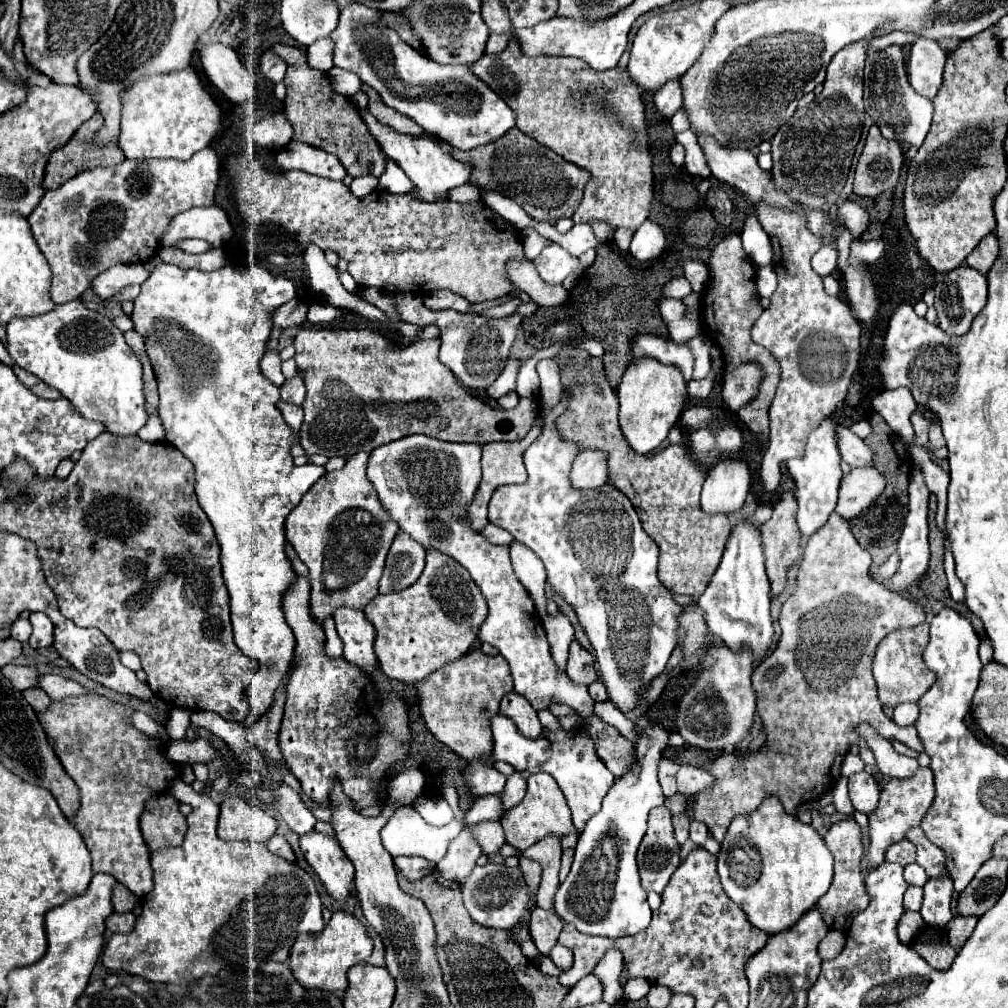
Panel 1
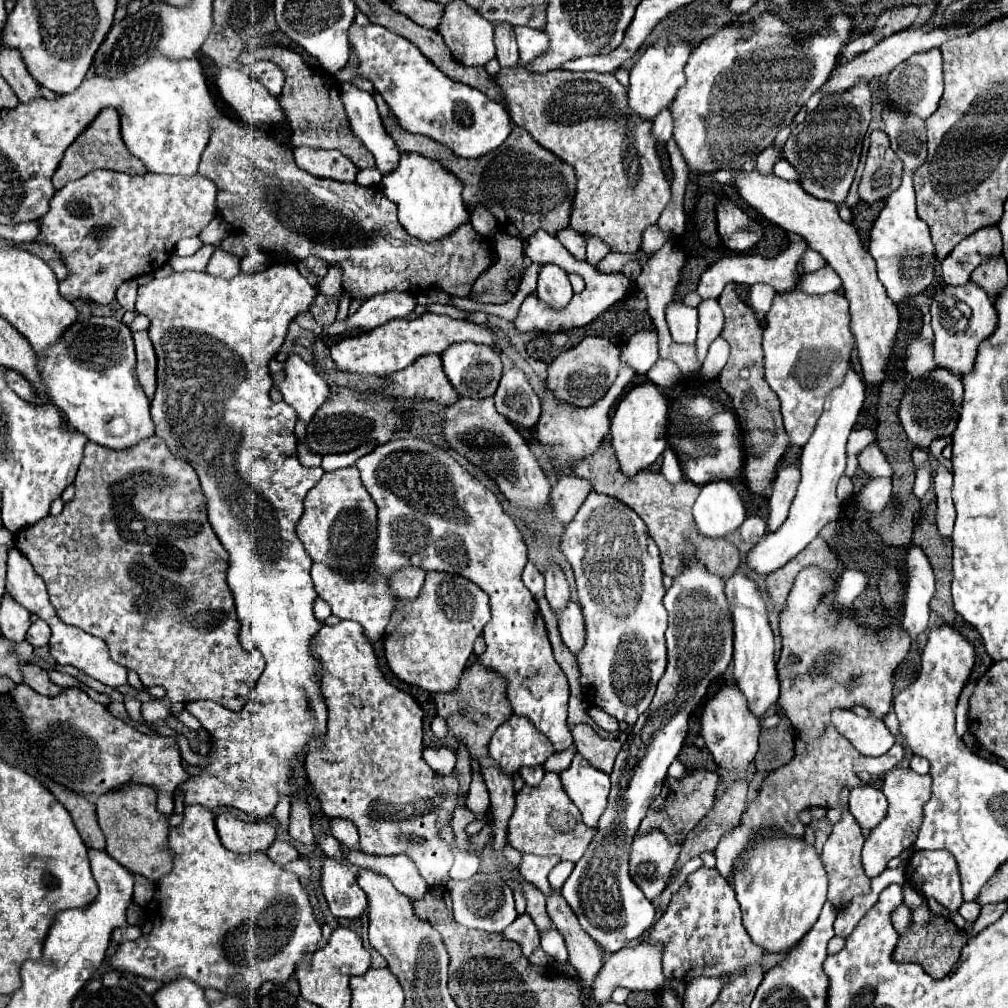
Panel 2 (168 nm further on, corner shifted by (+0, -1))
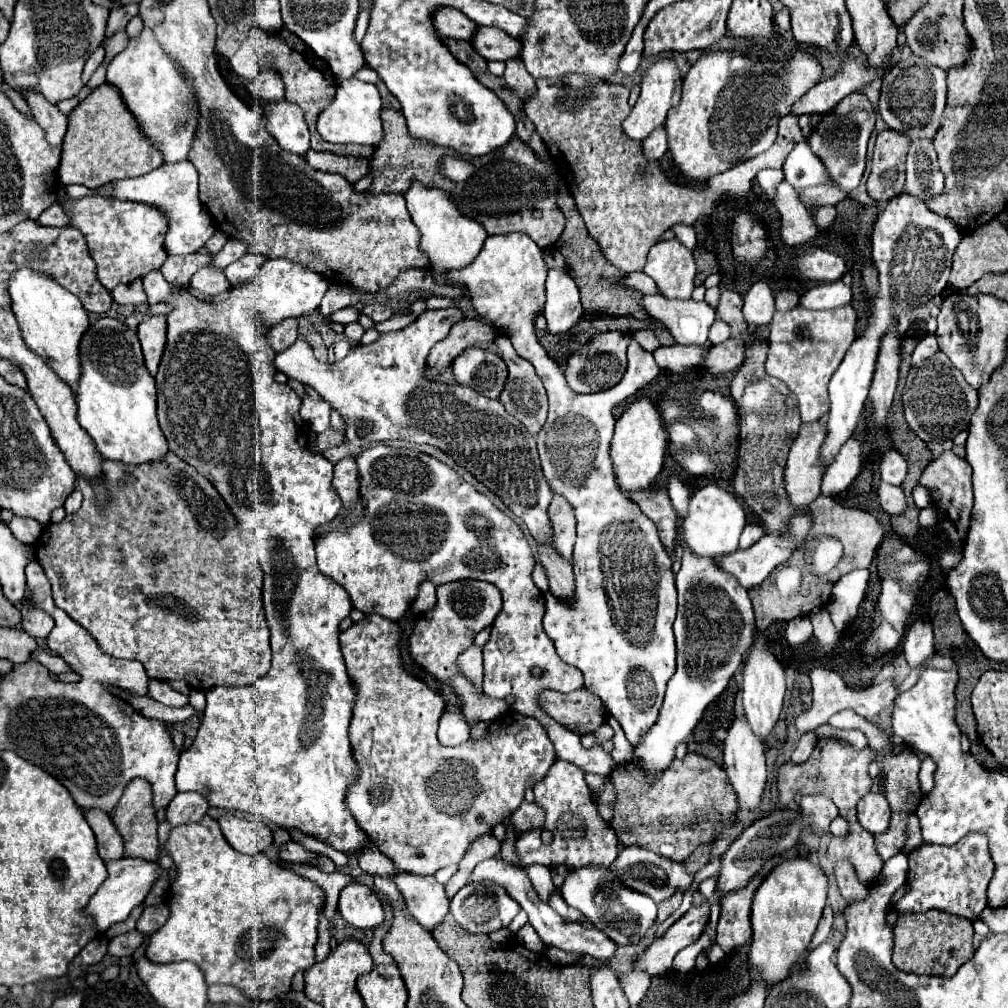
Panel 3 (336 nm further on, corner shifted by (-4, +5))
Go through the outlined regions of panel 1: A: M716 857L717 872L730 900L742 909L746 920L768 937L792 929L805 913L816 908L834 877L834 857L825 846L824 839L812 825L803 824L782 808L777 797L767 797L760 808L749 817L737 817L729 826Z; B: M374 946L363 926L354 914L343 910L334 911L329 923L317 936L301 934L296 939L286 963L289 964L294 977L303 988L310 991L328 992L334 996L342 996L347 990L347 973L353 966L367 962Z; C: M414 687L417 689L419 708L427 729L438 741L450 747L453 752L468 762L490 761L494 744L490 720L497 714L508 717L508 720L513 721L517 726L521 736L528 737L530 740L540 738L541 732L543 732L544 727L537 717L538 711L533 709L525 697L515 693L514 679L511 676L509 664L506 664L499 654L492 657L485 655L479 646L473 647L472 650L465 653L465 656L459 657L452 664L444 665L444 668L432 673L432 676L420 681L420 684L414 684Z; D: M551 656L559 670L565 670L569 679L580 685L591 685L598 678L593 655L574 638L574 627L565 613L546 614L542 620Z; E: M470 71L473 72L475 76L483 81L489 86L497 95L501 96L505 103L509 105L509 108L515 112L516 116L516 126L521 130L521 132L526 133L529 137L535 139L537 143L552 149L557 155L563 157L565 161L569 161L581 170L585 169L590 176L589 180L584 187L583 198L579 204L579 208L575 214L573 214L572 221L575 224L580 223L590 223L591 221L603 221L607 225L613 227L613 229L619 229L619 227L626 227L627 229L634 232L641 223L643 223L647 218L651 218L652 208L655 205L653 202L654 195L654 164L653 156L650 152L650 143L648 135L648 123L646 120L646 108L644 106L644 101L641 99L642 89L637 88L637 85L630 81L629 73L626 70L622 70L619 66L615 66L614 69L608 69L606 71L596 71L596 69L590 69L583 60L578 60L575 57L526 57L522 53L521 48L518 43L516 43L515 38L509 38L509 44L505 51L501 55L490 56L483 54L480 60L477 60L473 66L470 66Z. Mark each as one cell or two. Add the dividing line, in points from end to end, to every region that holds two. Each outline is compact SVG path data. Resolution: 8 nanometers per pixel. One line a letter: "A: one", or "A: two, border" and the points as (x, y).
A: one
B: one
C: two, border (513, 691), (509, 691), (500, 701), (499, 713)
D: two, border (573, 637), (568, 646), (565, 669)
E: one

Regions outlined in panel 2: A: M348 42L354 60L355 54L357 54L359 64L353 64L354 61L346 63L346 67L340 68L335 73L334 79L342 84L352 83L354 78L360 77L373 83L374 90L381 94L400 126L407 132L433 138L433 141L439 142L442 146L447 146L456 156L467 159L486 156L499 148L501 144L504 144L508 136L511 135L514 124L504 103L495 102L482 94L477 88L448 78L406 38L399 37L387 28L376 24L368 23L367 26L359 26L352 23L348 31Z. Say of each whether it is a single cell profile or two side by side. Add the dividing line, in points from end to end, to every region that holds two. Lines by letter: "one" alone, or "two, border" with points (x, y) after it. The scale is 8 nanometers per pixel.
A: one

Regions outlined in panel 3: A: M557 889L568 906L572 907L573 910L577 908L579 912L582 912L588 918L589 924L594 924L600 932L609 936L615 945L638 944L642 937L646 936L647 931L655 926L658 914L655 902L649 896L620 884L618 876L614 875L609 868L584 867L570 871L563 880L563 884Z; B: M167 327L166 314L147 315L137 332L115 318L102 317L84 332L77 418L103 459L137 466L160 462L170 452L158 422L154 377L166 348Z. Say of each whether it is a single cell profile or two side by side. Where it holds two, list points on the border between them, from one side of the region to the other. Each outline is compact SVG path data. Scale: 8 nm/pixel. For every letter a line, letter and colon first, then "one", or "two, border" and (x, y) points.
A: one
B: two, border (136, 332), (144, 364), (153, 377)

